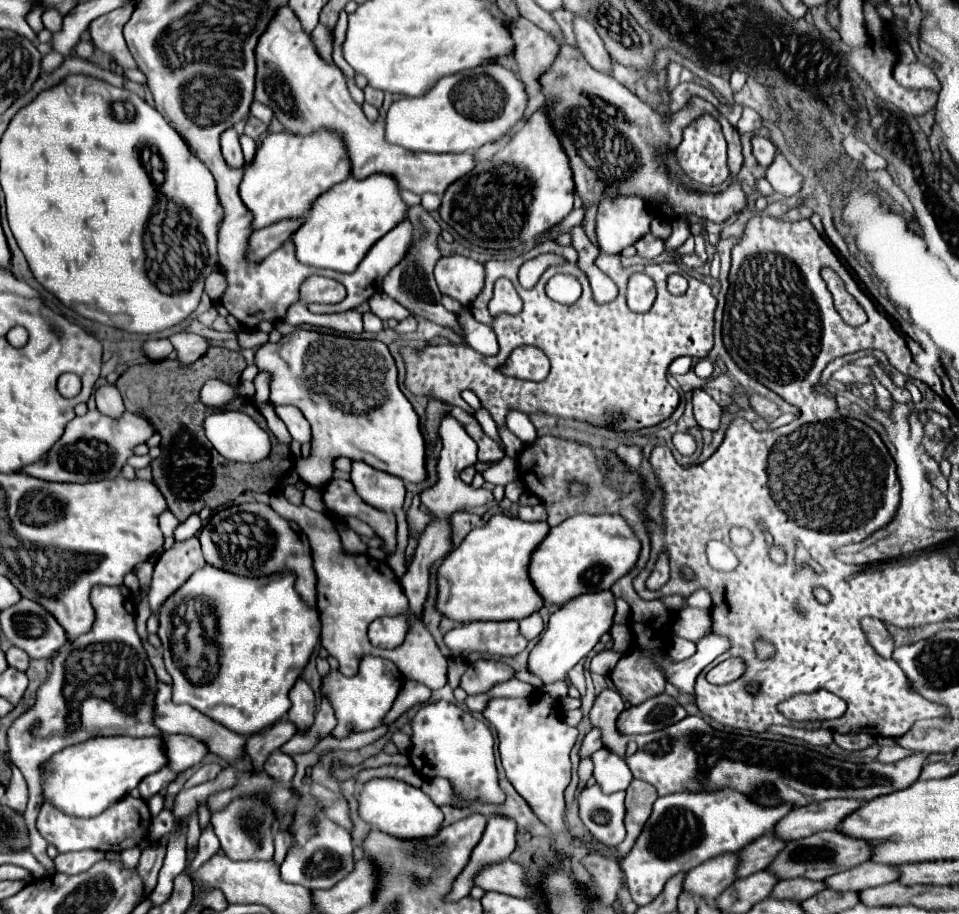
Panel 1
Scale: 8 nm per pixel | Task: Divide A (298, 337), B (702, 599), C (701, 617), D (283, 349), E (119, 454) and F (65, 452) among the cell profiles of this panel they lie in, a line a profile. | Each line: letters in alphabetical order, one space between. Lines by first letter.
A D
B
C
E F

